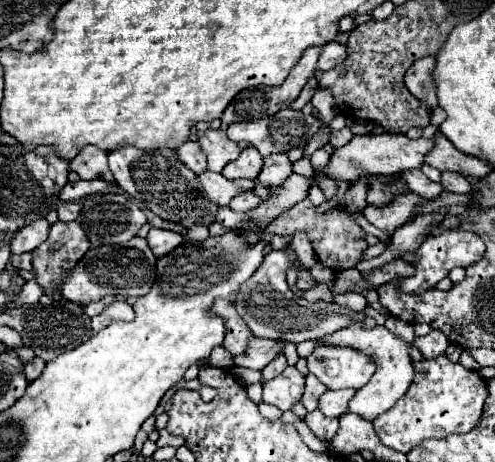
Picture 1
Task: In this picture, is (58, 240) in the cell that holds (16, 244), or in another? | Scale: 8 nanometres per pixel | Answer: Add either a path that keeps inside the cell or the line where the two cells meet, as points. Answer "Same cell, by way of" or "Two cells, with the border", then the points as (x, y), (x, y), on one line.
Two cells, with the border (32, 253), (36, 248), (38, 248), (38, 246), (41, 246), (48, 239), (51, 226)

